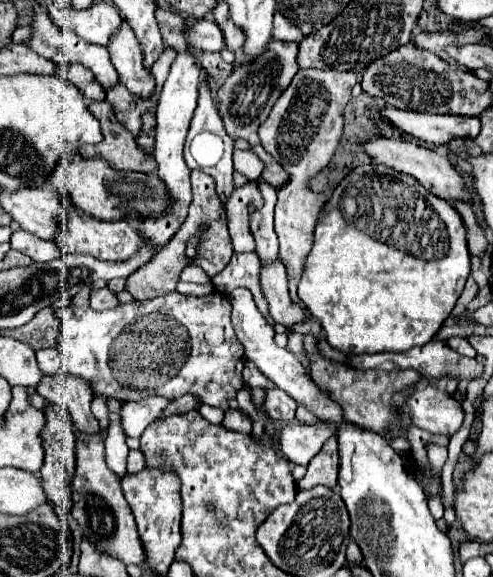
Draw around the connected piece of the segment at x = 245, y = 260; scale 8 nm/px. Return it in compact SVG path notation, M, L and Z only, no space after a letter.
M257 251L251 253L235 253L231 257L231 263L225 267L223 273L213 277L213 285L217 291L229 295L237 287L247 287L253 291L255 302L265 317L270 316L268 303L261 289L261 261L257 257Z

